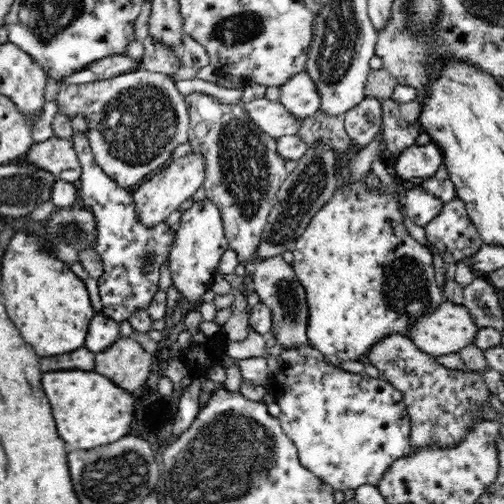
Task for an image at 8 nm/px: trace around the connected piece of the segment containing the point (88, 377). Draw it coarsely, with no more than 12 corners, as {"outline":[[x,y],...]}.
{"outline":[[46,372],[58,434],[90,450],[130,434],[134,398],[102,374]]}

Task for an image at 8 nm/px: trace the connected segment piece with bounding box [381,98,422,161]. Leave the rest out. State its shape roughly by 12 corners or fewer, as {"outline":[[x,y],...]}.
{"outline":[[392,98],[382,103],[387,161],[415,144],[419,125],[402,119]]}

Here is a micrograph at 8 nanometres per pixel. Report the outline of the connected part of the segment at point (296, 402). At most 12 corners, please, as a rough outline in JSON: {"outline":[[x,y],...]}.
{"outline":[[275,349],[299,461],[335,491],[409,454],[388,381]]}

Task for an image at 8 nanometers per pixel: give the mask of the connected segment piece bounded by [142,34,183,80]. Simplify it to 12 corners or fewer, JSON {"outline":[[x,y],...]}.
{"outline":[[149,34],[143,40],[143,67],[173,74],[181,58]]}

